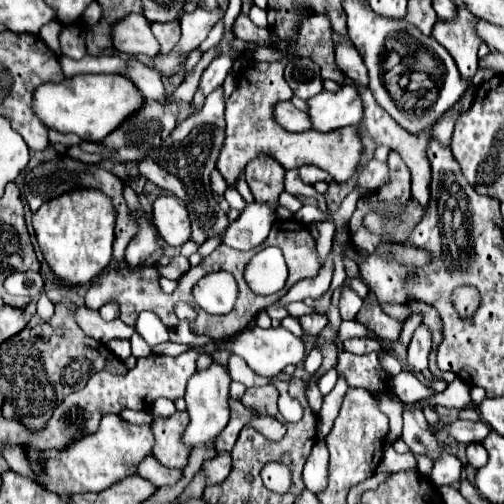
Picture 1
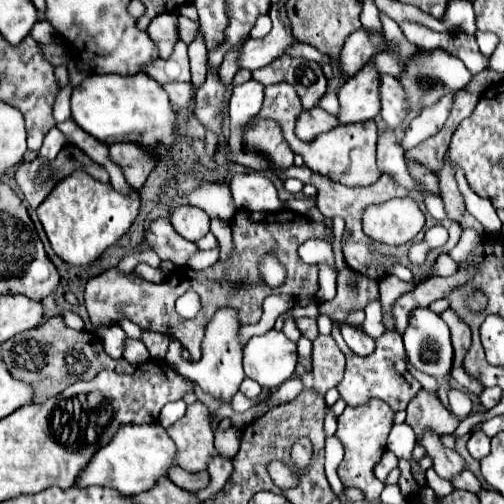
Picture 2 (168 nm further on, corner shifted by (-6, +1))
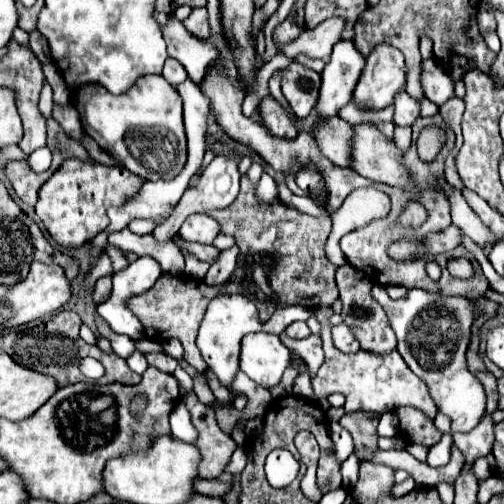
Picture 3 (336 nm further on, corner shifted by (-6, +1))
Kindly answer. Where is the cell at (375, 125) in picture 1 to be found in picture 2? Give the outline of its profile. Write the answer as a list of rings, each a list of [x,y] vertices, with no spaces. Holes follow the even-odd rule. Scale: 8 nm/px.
[[[448,159],[444,161],[444,169],[440,169],[436,175],[440,177],[442,201],[446,205],[446,211],[450,215],[450,219],[454,219],[454,221],[460,223],[462,217],[464,217],[466,207],[464,207],[464,197],[462,197],[462,193],[458,189],[458,183],[456,183],[456,177],[454,177],[454,171],[452,171]]]

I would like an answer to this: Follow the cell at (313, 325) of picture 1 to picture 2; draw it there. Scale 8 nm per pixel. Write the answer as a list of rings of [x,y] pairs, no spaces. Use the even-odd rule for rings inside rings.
[[[298,317],[296,319],[296,327],[300,329],[300,333],[304,337],[308,337],[310,341],[314,341],[318,337],[318,327],[316,327],[316,319],[308,319],[308,317]]]

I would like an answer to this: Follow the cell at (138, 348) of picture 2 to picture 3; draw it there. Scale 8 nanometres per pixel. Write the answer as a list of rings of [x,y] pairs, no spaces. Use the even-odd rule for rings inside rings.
[[[98,319],[98,331],[110,339],[114,353],[120,355],[122,359],[128,359],[128,357],[136,351],[136,345],[134,345],[134,341],[132,341],[128,335],[118,335],[118,333],[114,333],[114,331],[108,327],[108,323],[102,321],[102,319]]]

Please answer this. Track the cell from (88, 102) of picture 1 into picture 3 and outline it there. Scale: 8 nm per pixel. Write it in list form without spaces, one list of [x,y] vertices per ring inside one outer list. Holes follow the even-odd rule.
[[[162,75],[140,77],[126,93],[112,95],[102,85],[80,87],[88,93],[84,105],[86,123],[106,141],[110,153],[132,173],[148,179],[172,179],[186,163],[186,135],[182,123],[182,99]]]

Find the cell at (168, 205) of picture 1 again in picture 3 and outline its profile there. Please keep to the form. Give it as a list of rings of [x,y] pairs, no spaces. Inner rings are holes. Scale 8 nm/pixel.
[[[192,215],[192,217],[186,217],[186,221],[182,223],[178,235],[186,241],[198,241],[198,243],[212,243],[214,237],[218,235],[220,227],[218,223],[208,217],[208,215]]]

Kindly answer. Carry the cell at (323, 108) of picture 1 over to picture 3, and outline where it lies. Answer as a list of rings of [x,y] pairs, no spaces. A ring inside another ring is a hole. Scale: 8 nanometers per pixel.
[[[376,45],[354,87],[354,103],[362,111],[378,111],[392,103],[396,91],[406,83],[404,55],[392,45]]]

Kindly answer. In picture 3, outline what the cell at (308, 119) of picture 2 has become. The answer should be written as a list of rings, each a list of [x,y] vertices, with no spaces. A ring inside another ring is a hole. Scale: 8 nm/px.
[[[328,117],[314,129],[314,141],[320,153],[340,167],[348,167],[350,139],[352,139],[352,125],[340,117]]]

